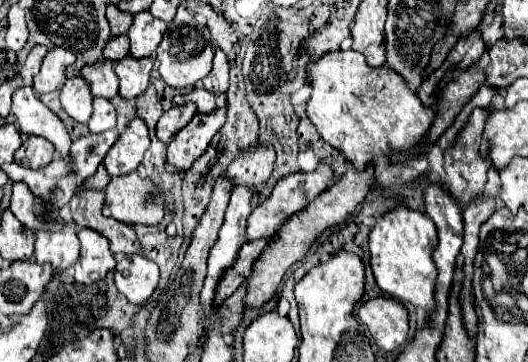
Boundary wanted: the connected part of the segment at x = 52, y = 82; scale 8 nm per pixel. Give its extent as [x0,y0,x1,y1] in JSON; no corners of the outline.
[33,47,75,95]

